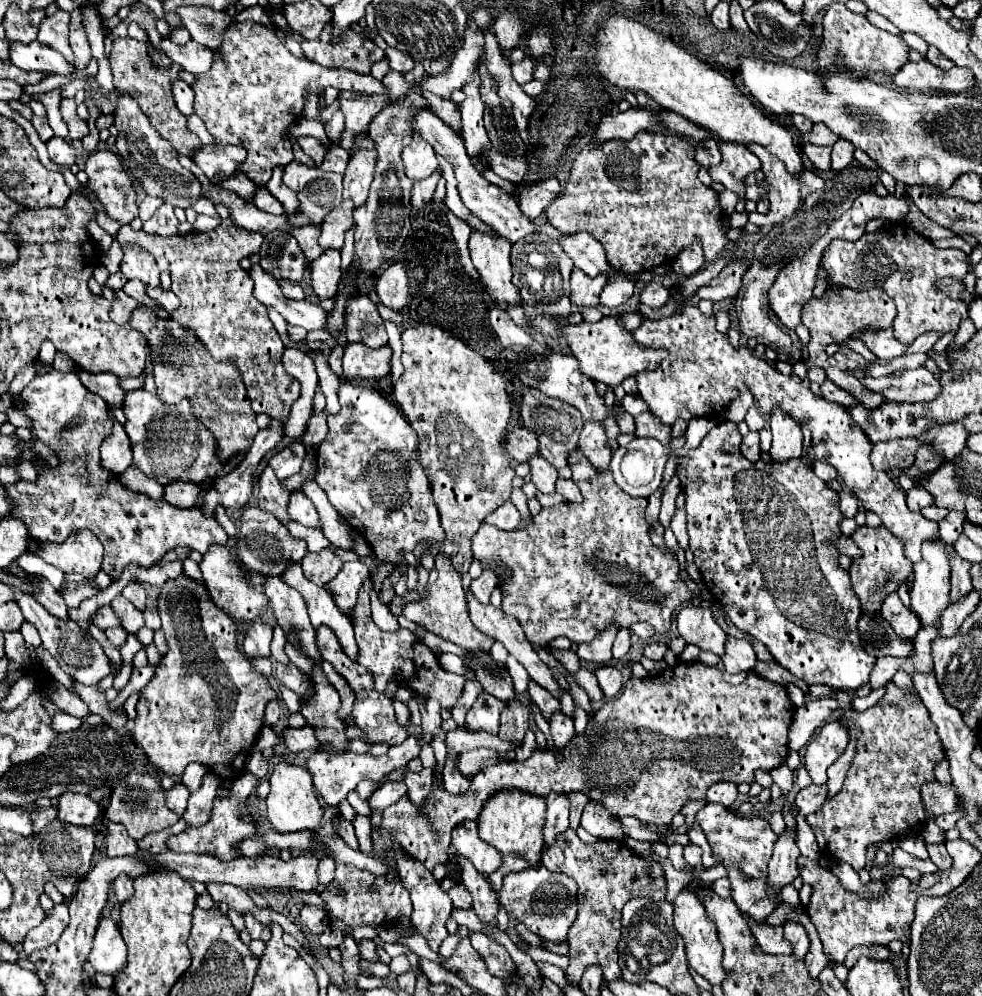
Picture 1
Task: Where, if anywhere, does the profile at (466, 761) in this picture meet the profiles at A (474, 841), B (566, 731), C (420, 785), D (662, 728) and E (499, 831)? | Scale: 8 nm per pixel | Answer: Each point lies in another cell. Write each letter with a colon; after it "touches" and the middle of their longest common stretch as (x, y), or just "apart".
A: apart
B: apart
C: apart
D: touches (482, 769)
E: apart

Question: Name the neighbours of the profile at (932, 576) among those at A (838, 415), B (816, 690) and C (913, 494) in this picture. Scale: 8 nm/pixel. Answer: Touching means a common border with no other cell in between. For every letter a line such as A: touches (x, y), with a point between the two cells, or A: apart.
A: touches (921, 548)
B: apart
C: apart

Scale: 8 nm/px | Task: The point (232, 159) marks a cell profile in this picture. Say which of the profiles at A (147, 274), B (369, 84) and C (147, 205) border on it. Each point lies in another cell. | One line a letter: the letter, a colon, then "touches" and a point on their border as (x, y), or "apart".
A: apart
B: touches (238, 146)
C: apart

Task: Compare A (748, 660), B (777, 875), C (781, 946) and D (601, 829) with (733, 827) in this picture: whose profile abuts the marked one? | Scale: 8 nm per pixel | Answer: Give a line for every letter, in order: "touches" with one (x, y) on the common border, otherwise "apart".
A: apart
B: touches (767, 869)
C: touches (755, 920)
D: apart

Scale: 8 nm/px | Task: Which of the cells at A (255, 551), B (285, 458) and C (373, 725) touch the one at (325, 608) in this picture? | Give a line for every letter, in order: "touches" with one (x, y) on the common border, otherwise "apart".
A: touches (288, 565)
B: apart
C: touches (338, 640)

